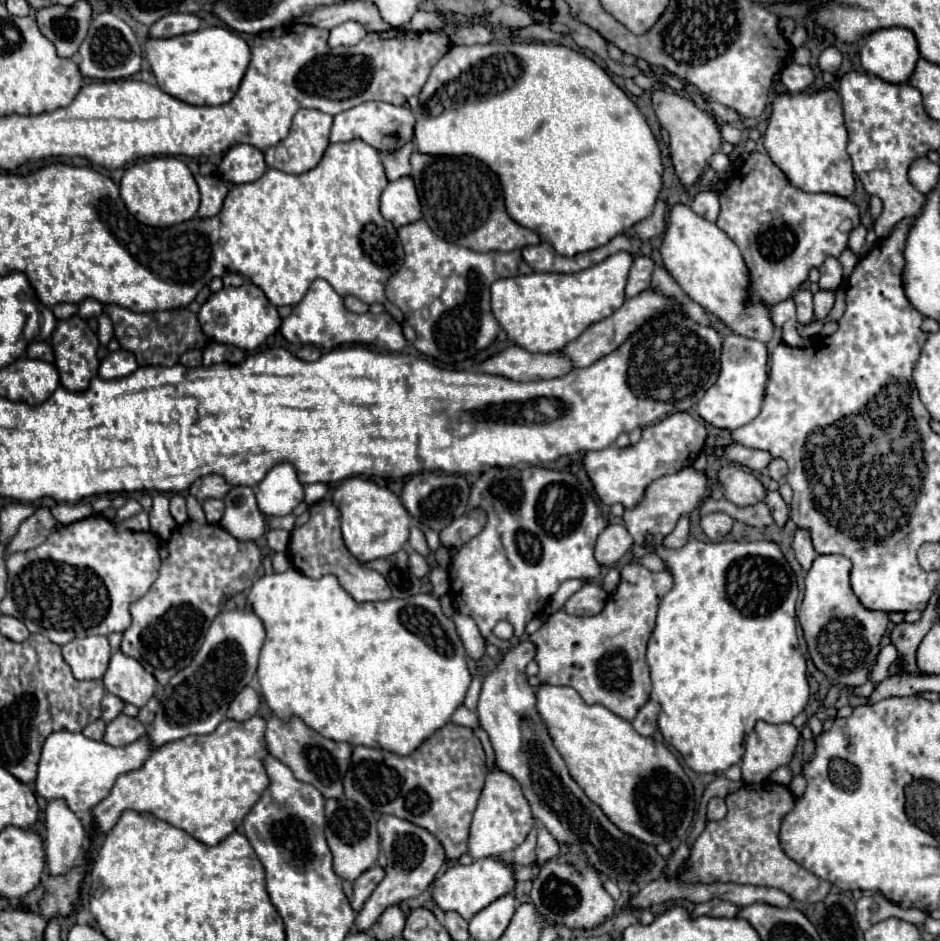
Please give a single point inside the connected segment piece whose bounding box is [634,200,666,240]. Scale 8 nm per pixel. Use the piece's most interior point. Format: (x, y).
(655, 223)

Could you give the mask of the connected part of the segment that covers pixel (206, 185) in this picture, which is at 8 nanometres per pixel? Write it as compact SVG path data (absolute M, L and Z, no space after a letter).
M194 172L194 178L202 196L198 216L206 218L206 216L218 214L222 208L224 196L228 194L228 184L220 176L202 176L198 172Z

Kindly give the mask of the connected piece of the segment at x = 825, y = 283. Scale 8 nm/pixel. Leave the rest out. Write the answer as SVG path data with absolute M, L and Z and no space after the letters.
M826 258L820 266L820 290L836 290L842 284L842 266L836 258Z

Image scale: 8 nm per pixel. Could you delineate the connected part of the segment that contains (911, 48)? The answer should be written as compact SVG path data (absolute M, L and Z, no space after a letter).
M882 28L864 38L862 68L886 82L902 84L920 58L916 38L906 28Z

